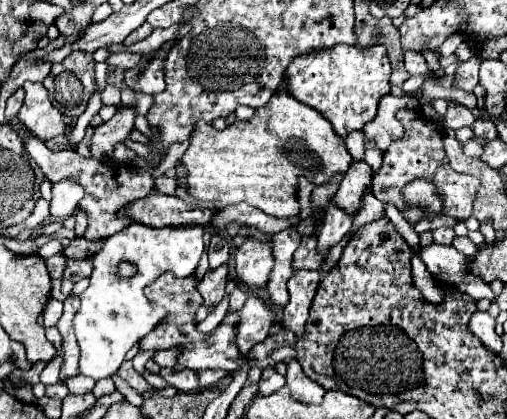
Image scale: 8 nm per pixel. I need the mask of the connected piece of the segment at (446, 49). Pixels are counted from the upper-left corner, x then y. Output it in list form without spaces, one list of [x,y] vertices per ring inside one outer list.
[[[455,33],[450,35],[440,47],[440,53],[442,56],[449,56],[455,53],[457,47],[464,41],[464,36]]]

